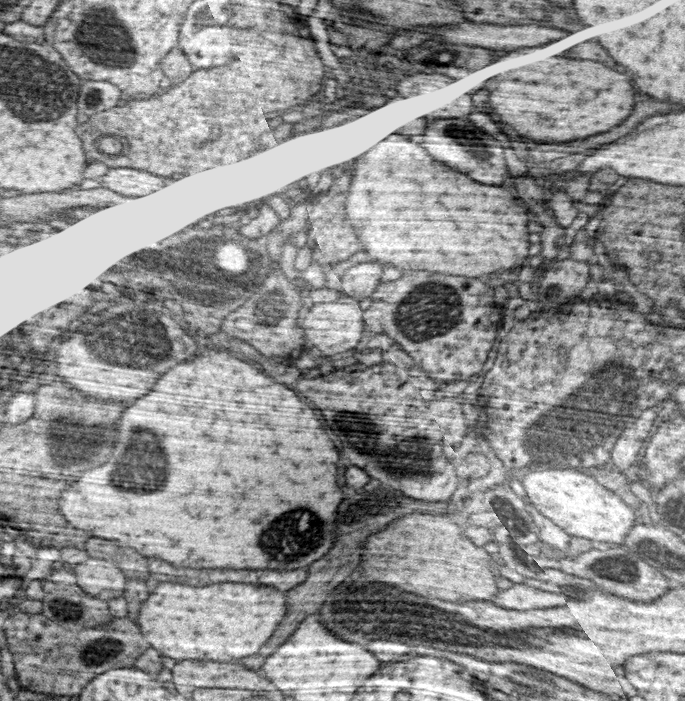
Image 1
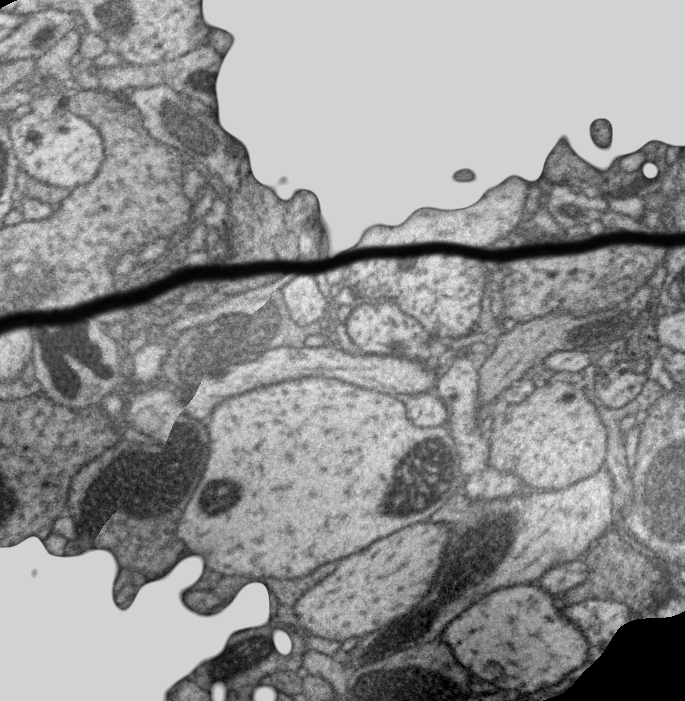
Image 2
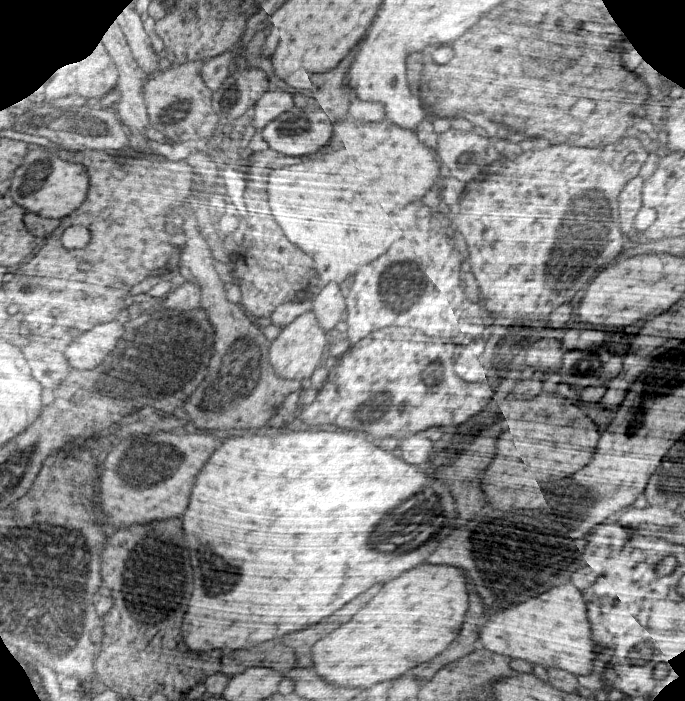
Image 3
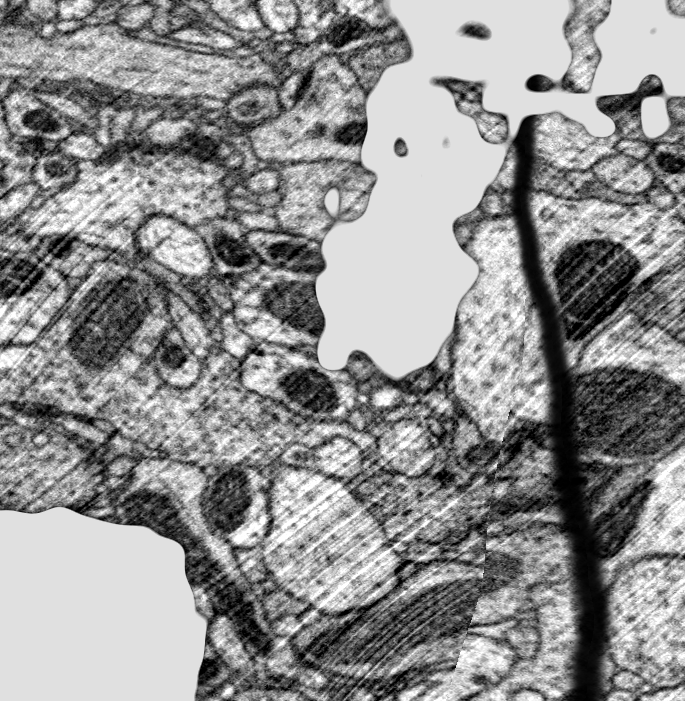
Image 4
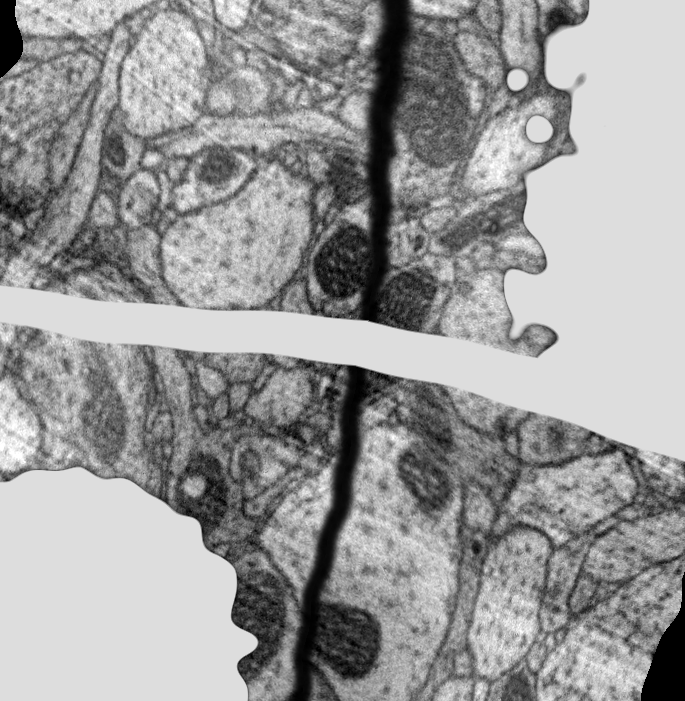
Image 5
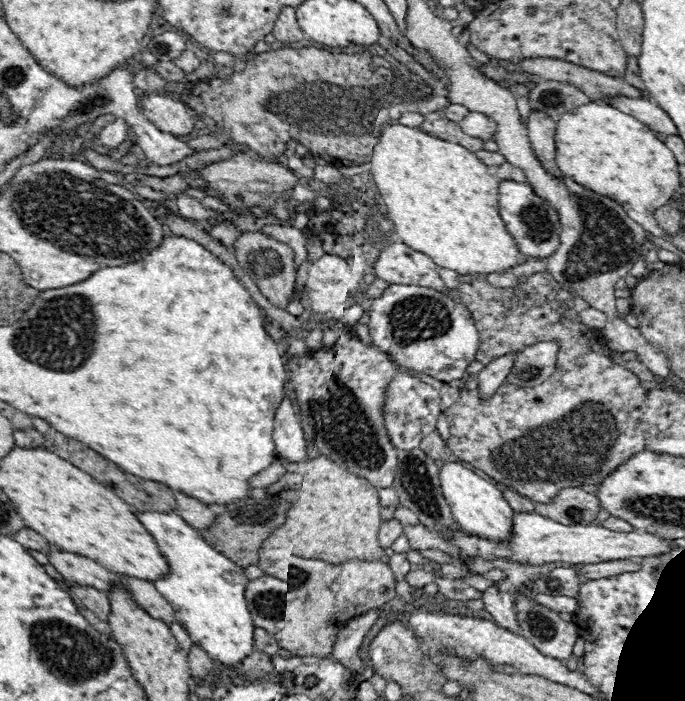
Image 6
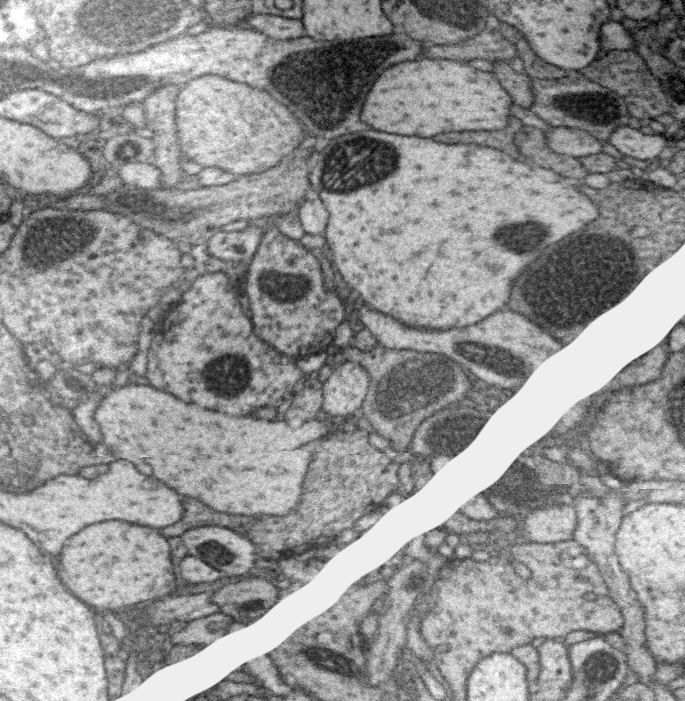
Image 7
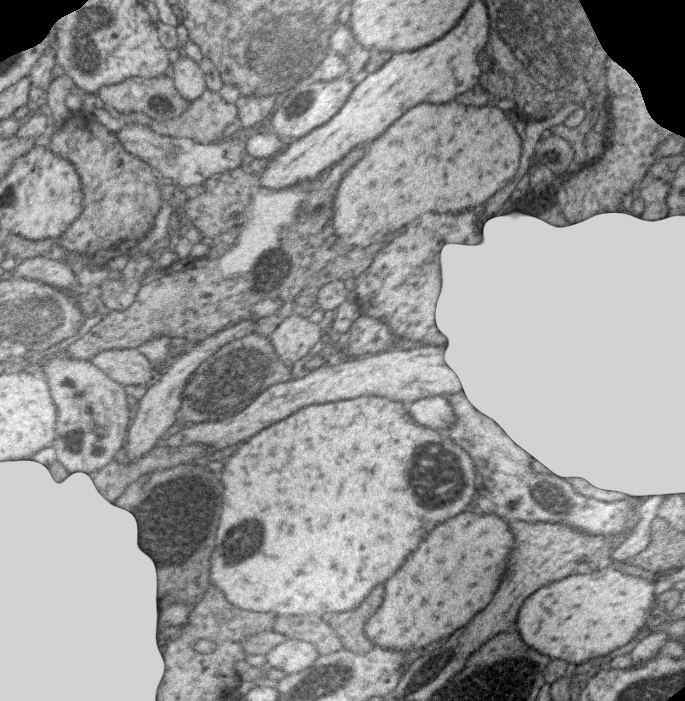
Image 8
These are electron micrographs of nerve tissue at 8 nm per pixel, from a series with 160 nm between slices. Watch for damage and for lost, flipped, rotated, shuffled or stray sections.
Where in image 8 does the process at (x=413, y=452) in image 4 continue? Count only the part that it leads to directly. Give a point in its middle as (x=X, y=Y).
(x=294, y=338)

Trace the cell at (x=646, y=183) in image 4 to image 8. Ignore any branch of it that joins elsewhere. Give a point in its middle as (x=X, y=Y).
(x=293, y=656)

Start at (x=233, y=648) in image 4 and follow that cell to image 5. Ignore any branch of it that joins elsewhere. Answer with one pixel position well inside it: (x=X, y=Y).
(x=256, y=136)

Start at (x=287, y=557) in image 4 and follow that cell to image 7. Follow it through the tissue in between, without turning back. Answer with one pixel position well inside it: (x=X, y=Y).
(x=247, y=466)

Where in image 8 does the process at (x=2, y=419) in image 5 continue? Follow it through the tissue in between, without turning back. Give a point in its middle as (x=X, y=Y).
(x=37, y=197)

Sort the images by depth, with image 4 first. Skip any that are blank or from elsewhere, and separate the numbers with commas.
4, 6, 5, 1, 3, 7, 2, 8

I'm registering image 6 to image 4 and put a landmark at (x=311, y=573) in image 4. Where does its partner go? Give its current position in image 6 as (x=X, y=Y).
(x=444, y=160)

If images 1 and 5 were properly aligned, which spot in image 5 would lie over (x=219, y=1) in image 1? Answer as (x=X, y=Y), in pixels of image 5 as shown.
(x=20, y=414)

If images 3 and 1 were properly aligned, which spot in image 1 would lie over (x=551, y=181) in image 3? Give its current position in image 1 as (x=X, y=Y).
(x=603, y=354)

